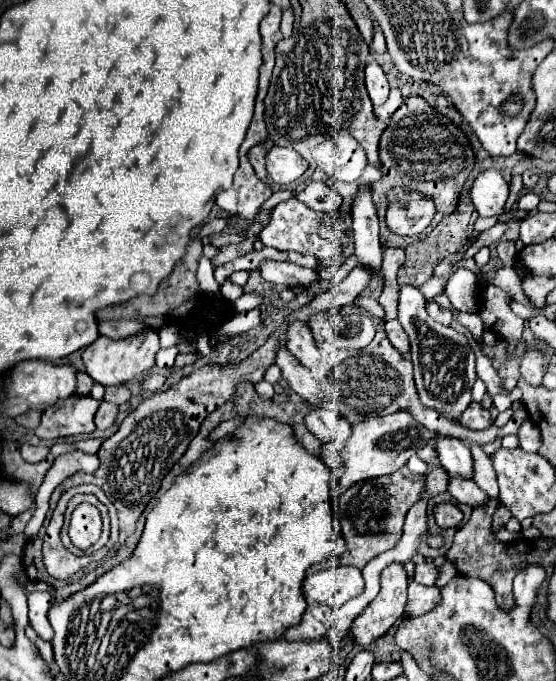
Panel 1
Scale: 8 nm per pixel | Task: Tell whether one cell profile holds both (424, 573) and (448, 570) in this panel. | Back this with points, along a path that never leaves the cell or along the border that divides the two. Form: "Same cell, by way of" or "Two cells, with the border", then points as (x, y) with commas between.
Two cells, with the border (435, 585), (437, 578), (439, 578), (440, 568)

